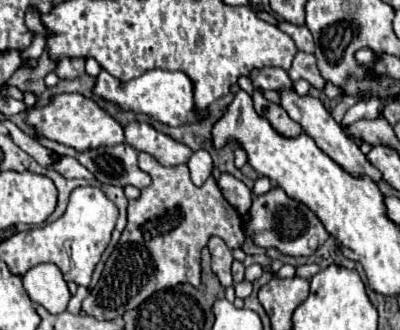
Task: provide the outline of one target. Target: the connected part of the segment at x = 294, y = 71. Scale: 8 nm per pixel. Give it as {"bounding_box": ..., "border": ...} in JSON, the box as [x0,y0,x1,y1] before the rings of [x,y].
{"bounding_box":[287,51,325,89],"border":[[[299,51],[295,55],[295,59],[293,59],[291,69],[287,73],[289,73],[291,81],[294,82],[299,81],[299,79],[305,79],[317,89],[323,89],[323,85],[325,85],[325,79],[319,75],[319,69],[315,67],[315,57],[309,55],[309,53]]]}

